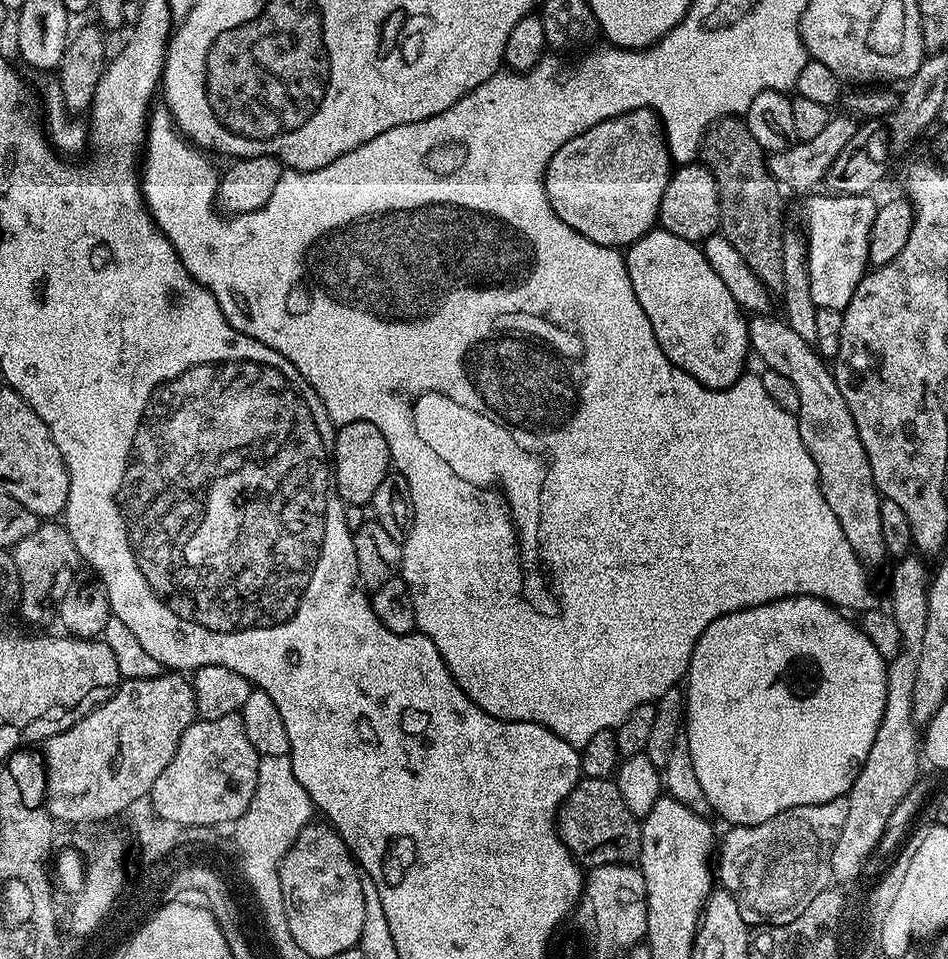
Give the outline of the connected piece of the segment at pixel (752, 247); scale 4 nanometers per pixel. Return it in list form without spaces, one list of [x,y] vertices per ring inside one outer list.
[[[724,116],[704,135],[699,159],[716,179],[716,189],[720,195],[720,232],[728,239],[730,246],[734,246],[734,250],[738,250],[738,254],[746,258],[746,266],[750,266],[750,270],[758,274],[758,278],[767,286],[769,293],[779,293],[783,286],[782,250],[786,233],[784,212],[780,209],[782,188],[770,174],[764,148],[758,146],[758,142],[754,142],[754,134],[750,134],[747,123],[741,117]]]

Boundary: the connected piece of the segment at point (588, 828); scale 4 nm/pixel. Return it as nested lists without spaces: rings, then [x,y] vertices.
[[[581,778],[556,812],[556,832],[576,863],[591,870],[607,864],[626,864],[640,855],[641,821],[622,802],[615,779]]]

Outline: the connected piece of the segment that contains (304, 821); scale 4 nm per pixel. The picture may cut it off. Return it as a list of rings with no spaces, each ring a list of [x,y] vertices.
[[[291,755],[261,756],[258,762],[259,792],[249,808],[248,815],[241,820],[239,828],[240,847],[244,849],[244,860],[248,877],[255,885],[260,900],[267,909],[267,918],[276,928],[276,904],[283,900],[280,889],[280,863],[298,838],[303,828],[307,828],[314,818],[312,799],[302,790],[302,782],[294,778]]]

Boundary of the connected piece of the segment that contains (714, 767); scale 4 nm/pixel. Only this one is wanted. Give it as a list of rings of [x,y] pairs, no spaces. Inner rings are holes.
[[[788,596],[785,600],[775,600],[769,604],[759,604],[757,608],[743,608],[726,614],[710,622],[710,626],[706,626],[698,638],[688,663],[684,728],[690,746],[690,759],[694,761],[694,771],[698,773],[698,783],[702,785],[702,790],[706,790],[712,812],[729,820],[729,825],[766,822],[766,818],[774,818],[774,814],[782,814],[782,810],[790,810],[794,806],[825,804],[839,796],[847,796],[852,789],[862,762],[866,762],[866,754],[870,754],[870,746],[874,746],[878,722],[882,722],[882,710],[886,706],[888,666],[882,654],[878,654],[874,642],[870,642],[864,631],[853,621],[851,624],[847,618],[841,609],[832,607],[817,596]]]

